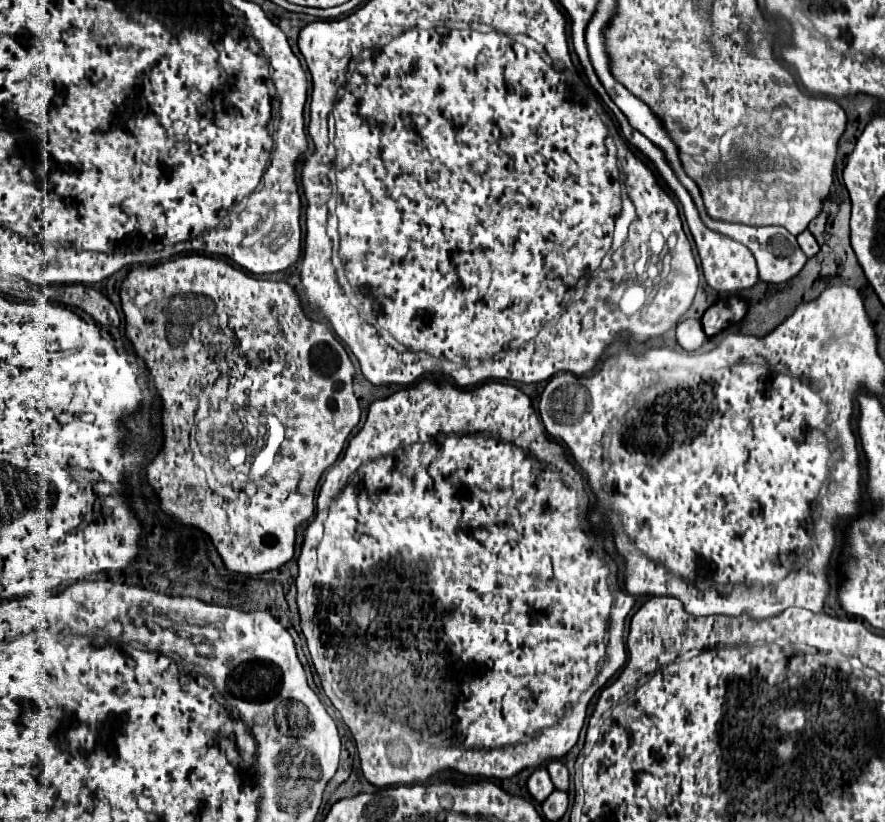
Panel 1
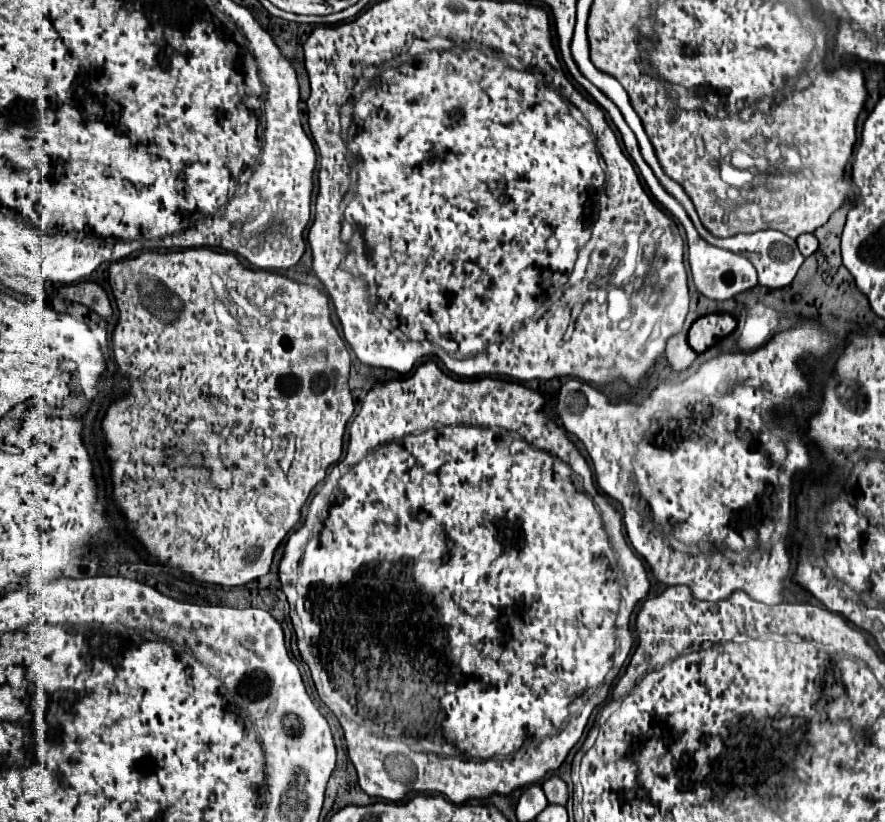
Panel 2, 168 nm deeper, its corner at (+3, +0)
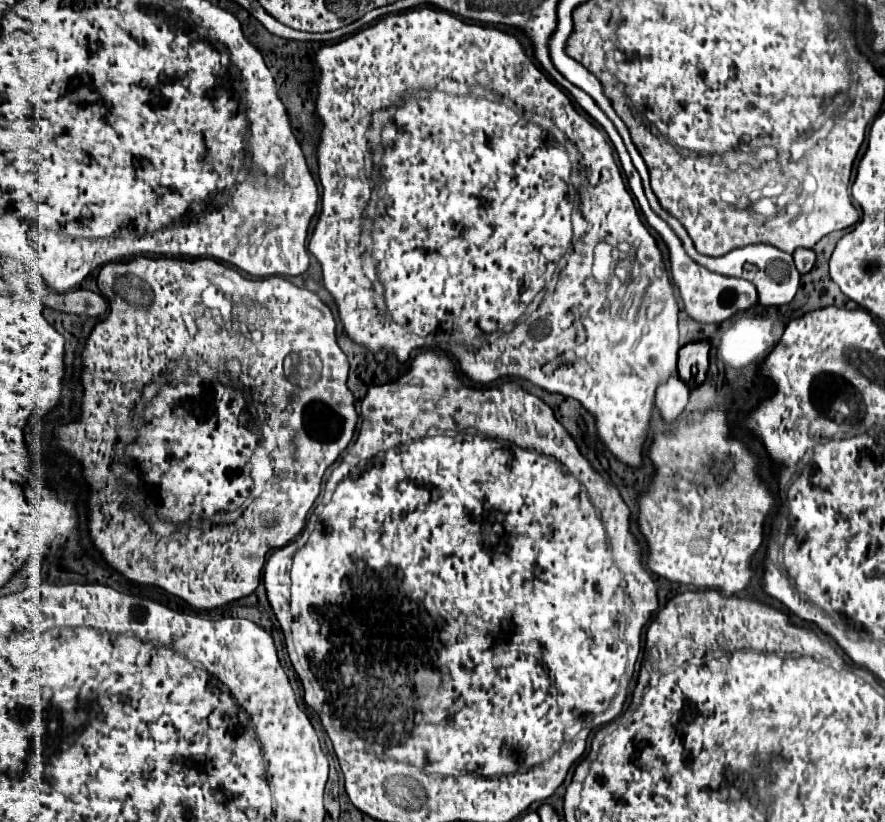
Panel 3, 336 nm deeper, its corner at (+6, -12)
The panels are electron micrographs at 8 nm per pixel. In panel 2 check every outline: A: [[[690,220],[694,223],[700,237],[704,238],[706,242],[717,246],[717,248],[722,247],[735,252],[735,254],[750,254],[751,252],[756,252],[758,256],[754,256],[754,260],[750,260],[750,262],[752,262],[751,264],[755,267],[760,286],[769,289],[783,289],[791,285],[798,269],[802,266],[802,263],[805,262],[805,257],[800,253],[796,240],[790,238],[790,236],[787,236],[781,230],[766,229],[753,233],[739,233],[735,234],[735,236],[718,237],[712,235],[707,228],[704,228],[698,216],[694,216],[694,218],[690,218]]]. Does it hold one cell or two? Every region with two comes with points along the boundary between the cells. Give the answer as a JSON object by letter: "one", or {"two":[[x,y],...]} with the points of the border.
{"A":"one"}

